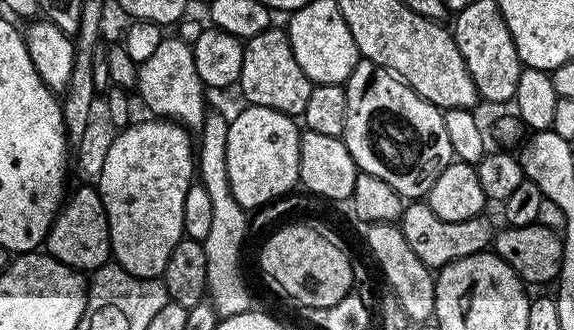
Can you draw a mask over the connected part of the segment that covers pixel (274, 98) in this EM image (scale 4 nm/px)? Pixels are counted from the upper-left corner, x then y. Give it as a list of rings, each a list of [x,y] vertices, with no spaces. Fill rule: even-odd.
[[[272,26],[245,41],[242,49],[244,62],[240,70],[237,87],[242,88],[242,96],[247,105],[255,104],[283,112],[285,116],[301,117],[304,106],[308,106],[308,94],[312,94],[314,84],[300,70],[296,54],[292,54],[289,31]]]

